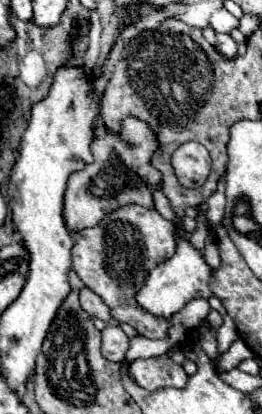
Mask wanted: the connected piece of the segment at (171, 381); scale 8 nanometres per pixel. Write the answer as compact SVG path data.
M167 354L150 360L134 360L130 364L130 374L142 388L150 392L168 386L184 388L188 382L188 374L184 372L184 368L180 364L175 364Z

